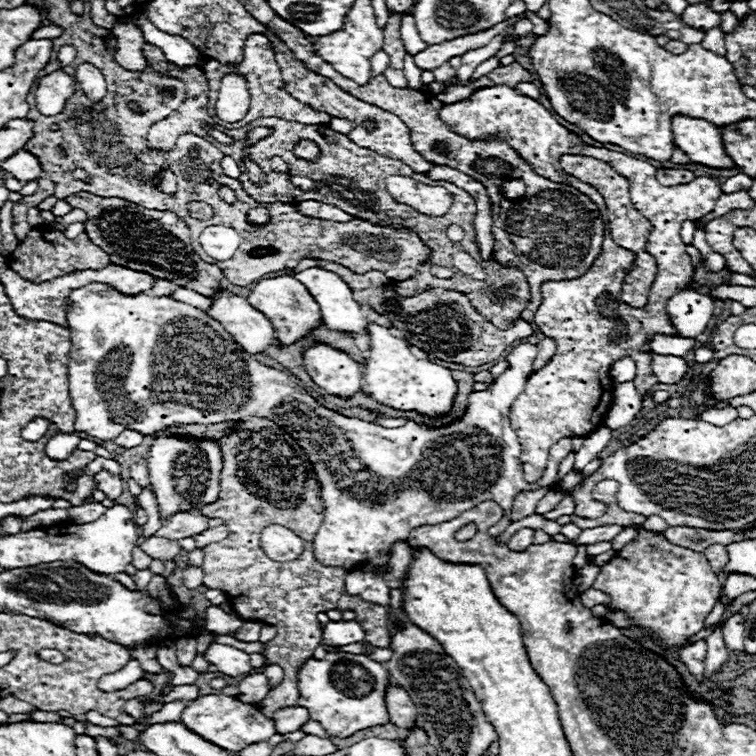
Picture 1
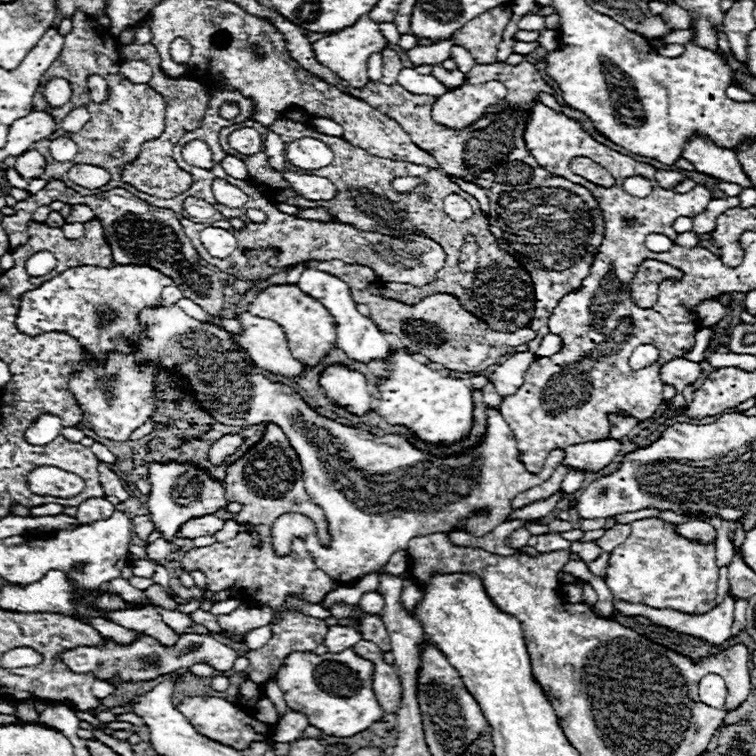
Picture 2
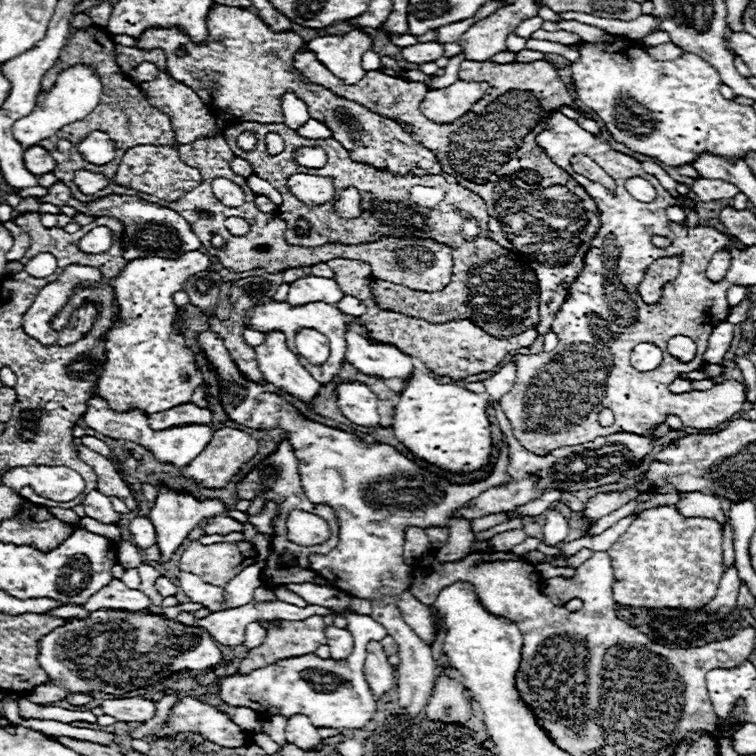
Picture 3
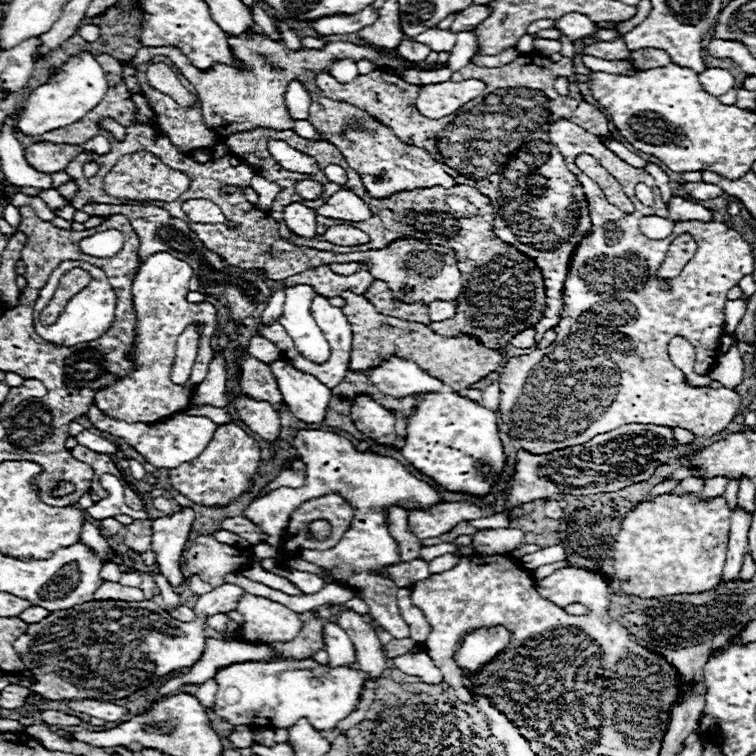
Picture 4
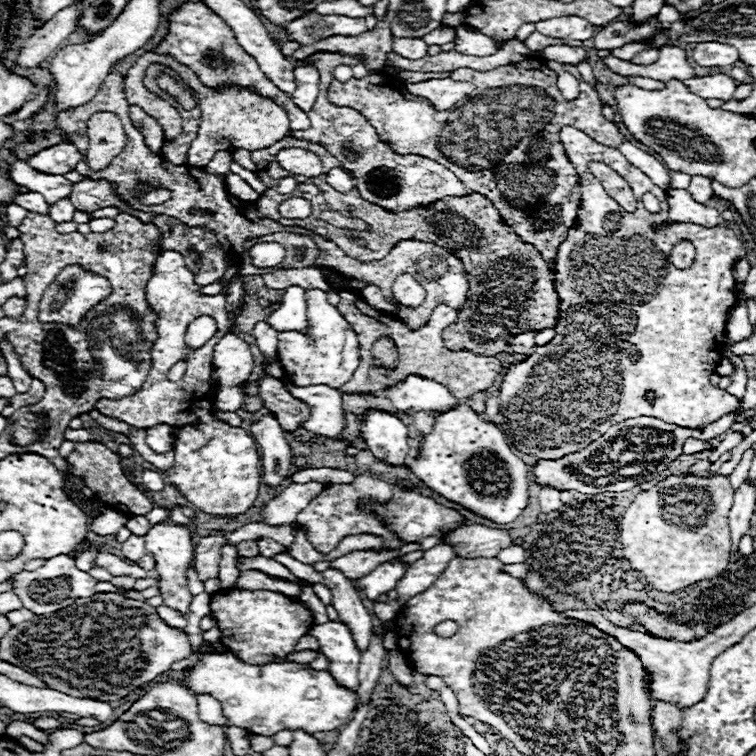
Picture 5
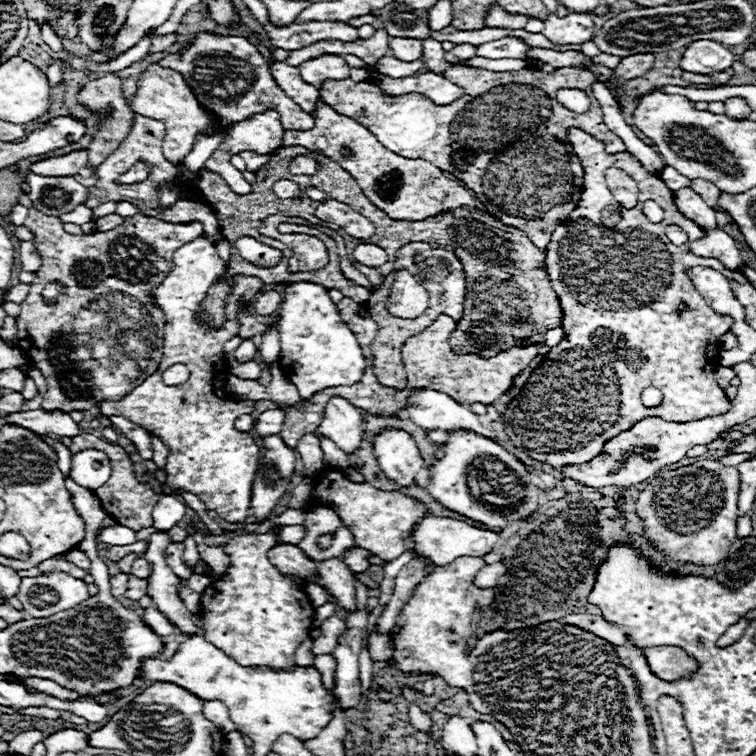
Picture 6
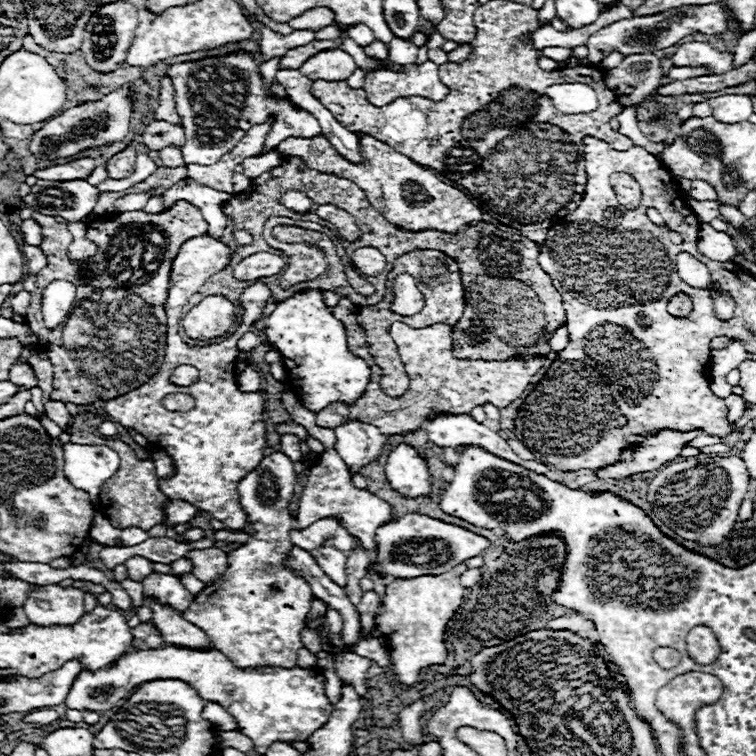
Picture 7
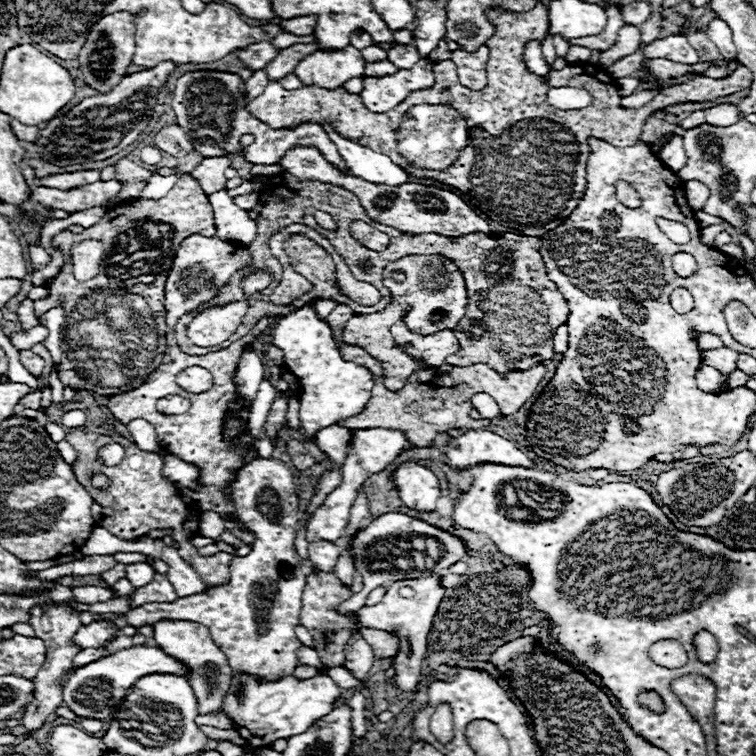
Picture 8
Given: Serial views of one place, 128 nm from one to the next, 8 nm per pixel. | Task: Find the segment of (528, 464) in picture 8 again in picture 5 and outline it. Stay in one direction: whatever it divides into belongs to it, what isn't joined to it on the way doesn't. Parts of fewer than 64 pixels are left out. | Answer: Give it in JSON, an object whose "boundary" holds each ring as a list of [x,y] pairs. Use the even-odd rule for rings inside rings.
{"boundary":[[[416,374],[406,376],[402,382],[394,386],[388,386],[386,390],[382,390],[382,396],[392,400],[392,404],[398,410],[416,408],[428,412],[428,410],[446,410],[458,404],[458,400],[446,386]]]}

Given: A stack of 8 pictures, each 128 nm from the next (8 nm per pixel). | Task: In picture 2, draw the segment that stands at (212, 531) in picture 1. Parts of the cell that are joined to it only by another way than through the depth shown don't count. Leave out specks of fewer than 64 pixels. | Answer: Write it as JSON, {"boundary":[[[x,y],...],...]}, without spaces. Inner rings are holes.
{"boundary":[[[228,520],[225,522],[223,528],[215,533],[215,539],[218,542],[225,542],[226,540],[234,538],[239,532],[239,526],[234,520]]]}

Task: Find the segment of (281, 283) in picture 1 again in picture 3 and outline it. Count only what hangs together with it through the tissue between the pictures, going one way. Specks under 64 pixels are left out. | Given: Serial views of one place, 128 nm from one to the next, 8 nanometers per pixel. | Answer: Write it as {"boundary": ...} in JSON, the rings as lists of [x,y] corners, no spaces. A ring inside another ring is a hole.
{"boundary":[[[266,300],[262,302],[260,306],[256,306],[248,318],[248,326],[258,330],[258,332],[266,332],[270,328],[278,328],[280,332],[286,334],[286,342],[290,344],[290,350],[296,352],[296,334],[302,330],[302,328],[310,328],[310,330],[316,330],[316,332],[322,332],[328,342],[330,342],[330,356],[324,364],[320,366],[314,366],[310,364],[306,358],[302,358],[298,352],[298,360],[304,368],[308,368],[308,372],[318,380],[318,382],[330,382],[336,372],[340,370],[342,362],[344,362],[344,354],[346,354],[346,346],[344,346],[344,334],[346,334],[346,314],[342,314],[340,310],[336,310],[334,306],[326,304],[326,302],[310,302],[310,304],[302,304],[302,306],[290,306],[286,300],[284,302],[276,302],[276,300]]]}

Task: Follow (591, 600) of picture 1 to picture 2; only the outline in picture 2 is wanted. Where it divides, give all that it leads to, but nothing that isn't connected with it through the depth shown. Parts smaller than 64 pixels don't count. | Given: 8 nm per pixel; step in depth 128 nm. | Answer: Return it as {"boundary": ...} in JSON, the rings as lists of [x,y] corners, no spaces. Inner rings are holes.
{"boundary":[[[726,596],[726,600],[720,606],[706,612],[706,616],[686,616],[686,614],[670,612],[670,610],[656,610],[656,608],[646,608],[642,604],[622,602],[616,598],[612,604],[622,614],[646,616],[660,626],[666,626],[690,636],[700,636],[702,640],[714,646],[724,644],[732,636],[730,628],[734,622],[734,600],[730,596]]]}

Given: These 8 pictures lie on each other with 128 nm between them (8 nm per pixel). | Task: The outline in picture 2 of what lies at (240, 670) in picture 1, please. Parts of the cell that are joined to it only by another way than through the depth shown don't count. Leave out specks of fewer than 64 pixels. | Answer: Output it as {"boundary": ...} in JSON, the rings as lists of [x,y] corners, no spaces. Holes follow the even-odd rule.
{"boundary":[[[182,634],[178,644],[172,648],[162,646],[150,636],[144,636],[132,644],[132,646],[116,646],[112,640],[106,640],[106,648],[74,648],[70,652],[64,652],[64,662],[74,670],[74,672],[96,672],[98,680],[152,680],[162,674],[170,674],[178,668],[190,668],[194,664],[210,664],[214,670],[228,672],[232,670],[238,654],[230,646],[218,642],[214,636],[200,636],[200,634]]]}

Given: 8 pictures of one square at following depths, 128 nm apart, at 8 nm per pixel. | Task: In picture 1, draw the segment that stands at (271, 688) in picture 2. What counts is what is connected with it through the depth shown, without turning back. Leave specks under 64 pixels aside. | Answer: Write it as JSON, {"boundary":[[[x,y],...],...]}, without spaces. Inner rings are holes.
{"boundary":[[[272,664],[264,668],[263,674],[270,678],[272,688],[274,688],[274,686],[278,686],[278,682],[283,678],[283,669],[279,665]]]}

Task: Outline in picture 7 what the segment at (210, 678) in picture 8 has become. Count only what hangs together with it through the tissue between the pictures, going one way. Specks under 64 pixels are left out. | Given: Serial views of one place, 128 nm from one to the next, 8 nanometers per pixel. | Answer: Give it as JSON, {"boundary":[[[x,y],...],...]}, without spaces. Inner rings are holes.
{"boundary":[[[150,600],[150,608],[154,612],[154,624],[160,632],[160,636],[174,646],[186,646],[186,648],[212,648],[210,638],[194,624],[184,620],[178,610],[164,606],[156,600]]]}

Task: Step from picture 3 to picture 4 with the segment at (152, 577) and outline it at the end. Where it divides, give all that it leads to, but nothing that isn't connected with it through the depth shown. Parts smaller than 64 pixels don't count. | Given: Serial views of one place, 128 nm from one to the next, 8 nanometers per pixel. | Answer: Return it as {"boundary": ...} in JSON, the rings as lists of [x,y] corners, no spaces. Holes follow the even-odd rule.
{"boundary":[[[140,572],[140,576],[142,576],[142,584],[140,584],[140,590],[144,592],[144,596],[146,596],[148,600],[152,600],[152,598],[154,598],[156,580],[154,580],[154,578],[152,578],[152,574],[148,574],[148,572]]]}

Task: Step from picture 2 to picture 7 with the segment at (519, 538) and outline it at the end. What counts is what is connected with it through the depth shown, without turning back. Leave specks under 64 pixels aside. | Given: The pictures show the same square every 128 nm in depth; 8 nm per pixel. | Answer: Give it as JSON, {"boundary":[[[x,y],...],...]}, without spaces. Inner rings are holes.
{"boundary":[[[404,514],[400,518],[394,518],[390,524],[384,524],[378,530],[378,554],[376,554],[376,564],[372,564],[370,570],[378,570],[388,578],[442,574],[454,568],[456,564],[482,554],[488,546],[490,540],[470,530],[464,530],[456,524],[446,524],[426,514]],[[408,544],[410,544],[410,556],[398,554],[398,550]]]}

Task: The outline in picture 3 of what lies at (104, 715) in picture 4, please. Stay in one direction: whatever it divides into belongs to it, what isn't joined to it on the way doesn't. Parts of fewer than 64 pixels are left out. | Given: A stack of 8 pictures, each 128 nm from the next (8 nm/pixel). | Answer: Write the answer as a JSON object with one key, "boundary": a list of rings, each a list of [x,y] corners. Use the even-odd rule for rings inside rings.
{"boundary":[[[112,698],[102,702],[100,708],[122,722],[148,722],[156,712],[156,704],[148,698]]]}

